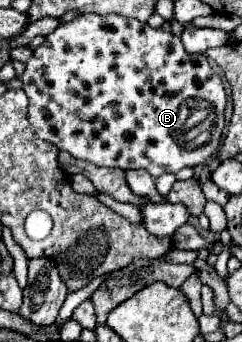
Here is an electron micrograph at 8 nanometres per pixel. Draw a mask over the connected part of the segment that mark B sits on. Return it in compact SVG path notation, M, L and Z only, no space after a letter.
M76 16L46 36L44 44L34 50L20 80L30 98L28 120L36 134L74 158L96 166L142 168L158 178L166 172L176 174L186 166L200 166L220 148L226 122L226 90L222 78L204 54L188 54L178 36L154 30L144 22L122 16Z

